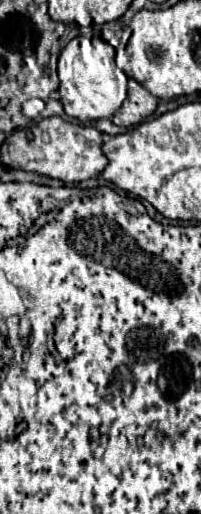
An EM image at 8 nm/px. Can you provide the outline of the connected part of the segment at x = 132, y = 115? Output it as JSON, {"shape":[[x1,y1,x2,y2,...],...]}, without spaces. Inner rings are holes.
{"shape":[[129,80,127,99,113,116,117,126,133,126,147,120,157,108,157,98,139,82]]}

